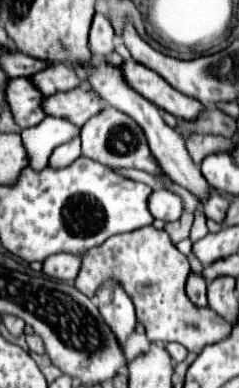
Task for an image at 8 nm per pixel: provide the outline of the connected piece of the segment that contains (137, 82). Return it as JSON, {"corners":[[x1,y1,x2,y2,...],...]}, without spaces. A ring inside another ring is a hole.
{"corners":[[126,60,122,64,122,74,136,92,140,92,146,100,154,102,158,108,174,114,176,118,192,122,206,110,196,98,176,92,162,76,134,60]]}

